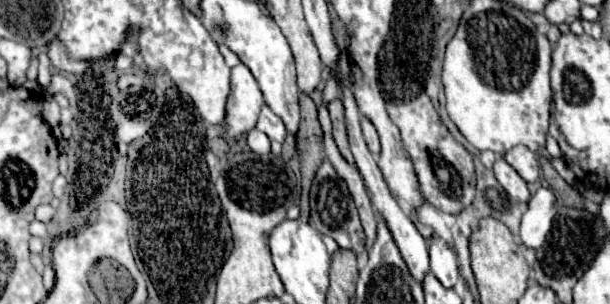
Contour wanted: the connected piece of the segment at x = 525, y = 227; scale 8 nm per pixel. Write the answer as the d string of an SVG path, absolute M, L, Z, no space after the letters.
M541 187L529 199L529 207L523 213L521 231L519 231L521 243L525 247L539 249L545 243L547 233L551 231L551 225L553 225L553 217L557 213L557 203L555 201L557 201L555 193L551 189L545 189L545 187Z

